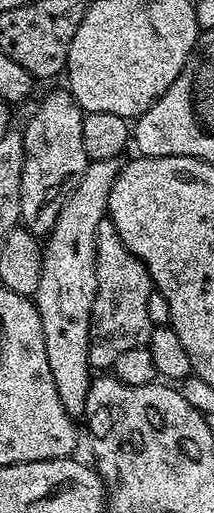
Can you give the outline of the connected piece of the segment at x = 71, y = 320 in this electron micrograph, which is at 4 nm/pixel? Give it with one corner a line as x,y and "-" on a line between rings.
117,159
95,160
87,165
80,182
62,204
49,236
45,237
40,282
32,297
40,314
50,380
63,409
71,416
83,413
92,381
87,342
90,340
90,311
96,294
96,226
107,219
108,198
119,167

